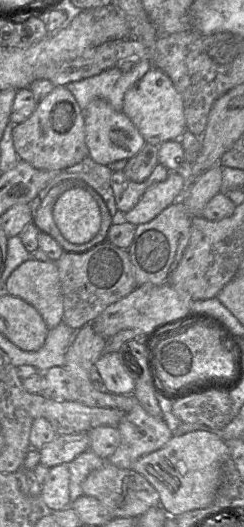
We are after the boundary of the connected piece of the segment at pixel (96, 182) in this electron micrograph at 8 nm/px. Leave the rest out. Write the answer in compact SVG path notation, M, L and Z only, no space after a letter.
M86 156L79 163L64 170L75 171L73 179L83 181L94 188L102 197L110 214L114 218L120 218L111 186L112 170L109 166L101 165Z

